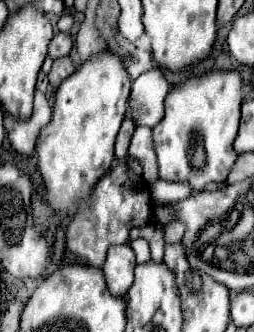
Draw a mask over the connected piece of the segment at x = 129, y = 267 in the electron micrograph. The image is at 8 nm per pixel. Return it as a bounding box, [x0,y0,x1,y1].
[102,244,136,298]

